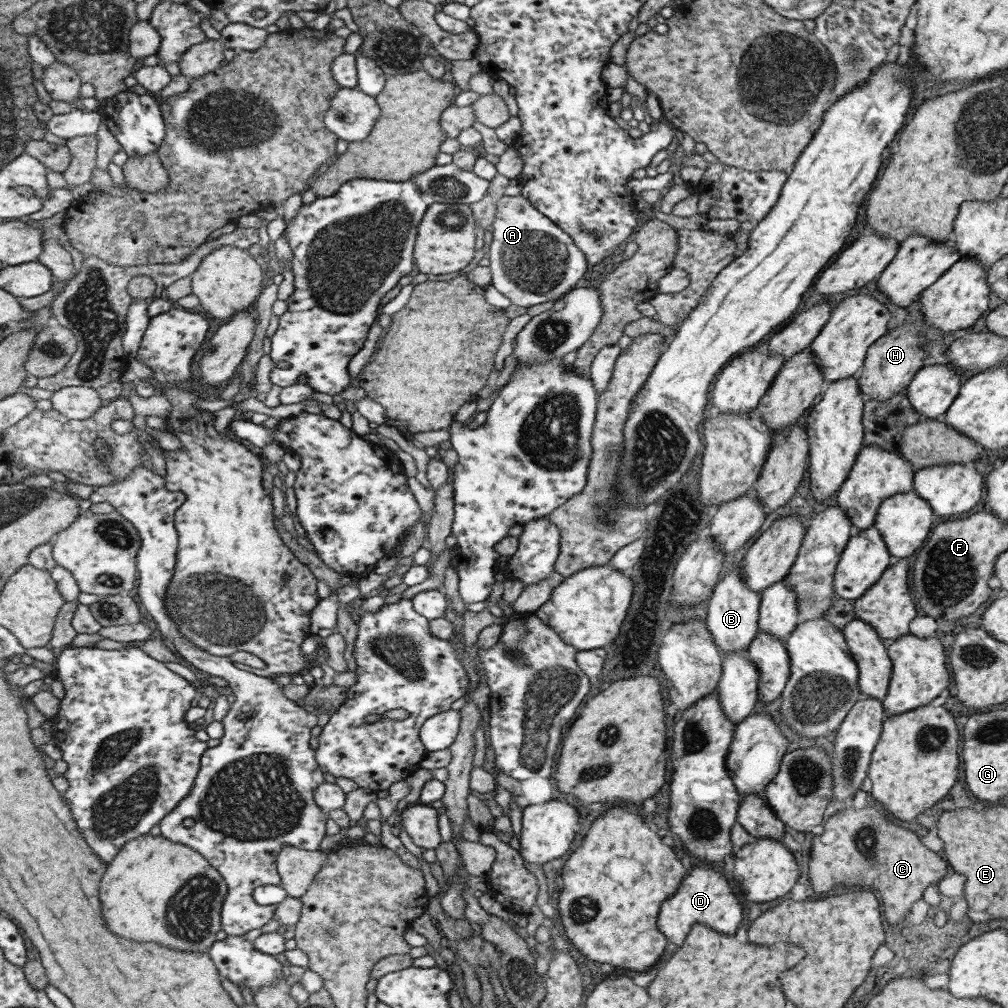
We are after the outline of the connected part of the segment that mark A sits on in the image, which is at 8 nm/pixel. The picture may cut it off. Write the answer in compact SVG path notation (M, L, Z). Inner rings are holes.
M520 194L503 195L497 199L495 218L491 227L492 241L486 253L489 261L490 284L515 306L527 309L541 303L555 302L573 290L576 282L583 278L586 271L589 271L584 254L572 243L571 237L546 216L535 210L531 203Z

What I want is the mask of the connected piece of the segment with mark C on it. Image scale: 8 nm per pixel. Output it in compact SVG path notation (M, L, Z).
M846 803L843 811L837 811L825 824L819 835L813 835L810 843L810 855L808 858L808 881L813 893L829 894L833 888L841 886L857 886L855 889L868 889L881 895L883 916L889 926L896 926L907 916L911 904L932 884L945 876L946 862L935 852L924 847L919 837L909 829L893 828L893 824L885 818L885 810L877 803L875 806L865 805L861 809L853 809L850 803Z

